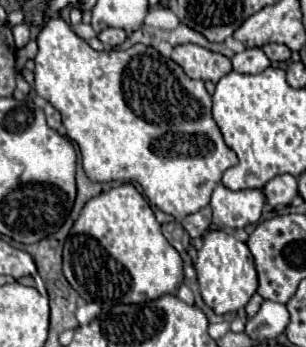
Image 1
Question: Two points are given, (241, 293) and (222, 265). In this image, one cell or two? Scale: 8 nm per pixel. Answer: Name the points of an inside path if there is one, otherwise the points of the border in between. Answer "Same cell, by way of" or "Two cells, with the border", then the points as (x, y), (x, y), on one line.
Same cell, by way of (237, 292)

